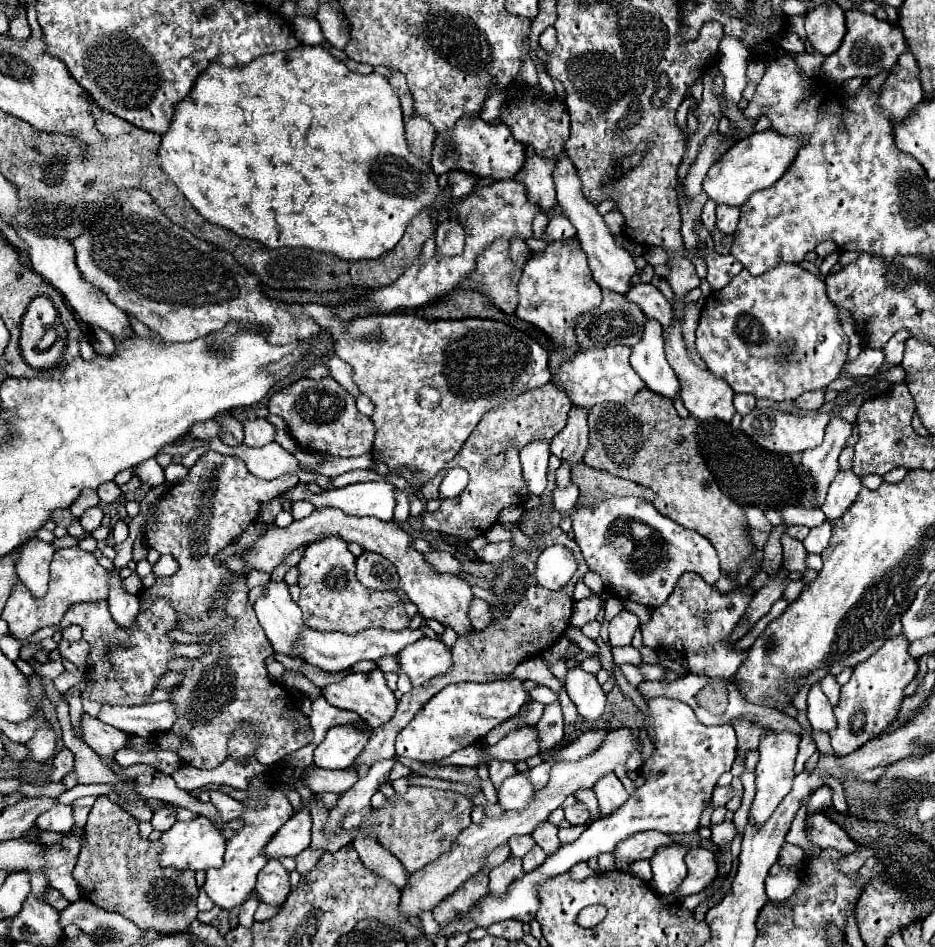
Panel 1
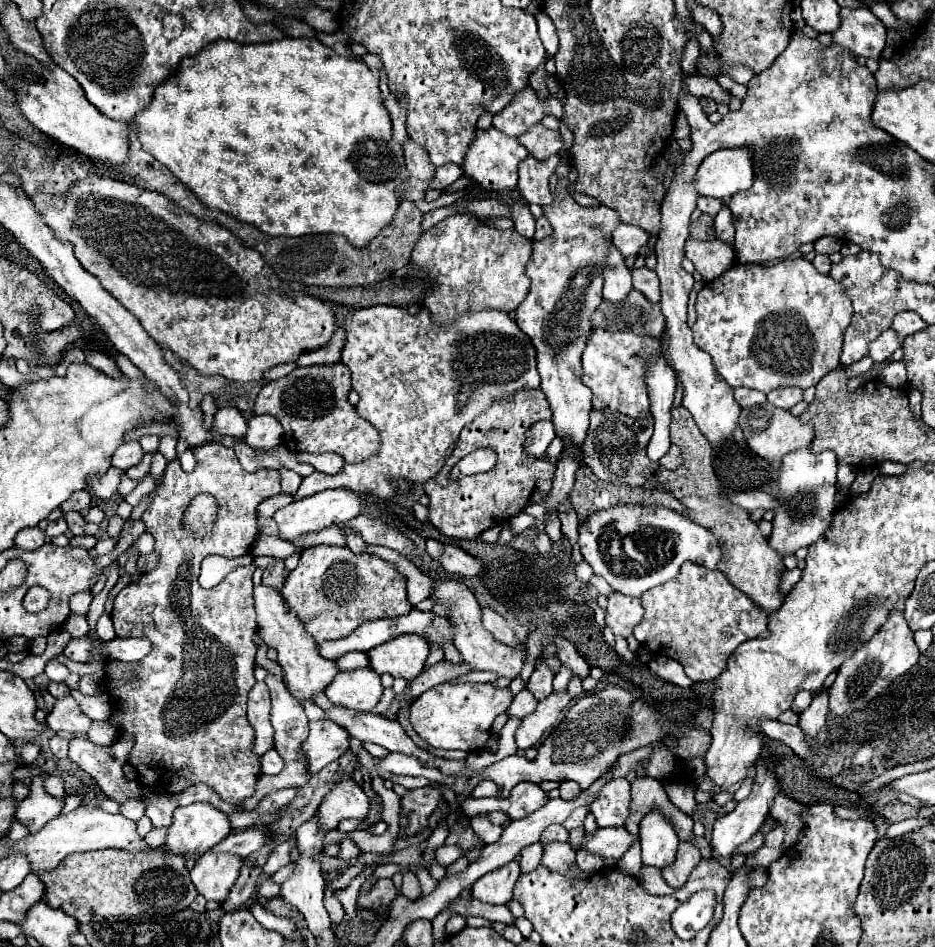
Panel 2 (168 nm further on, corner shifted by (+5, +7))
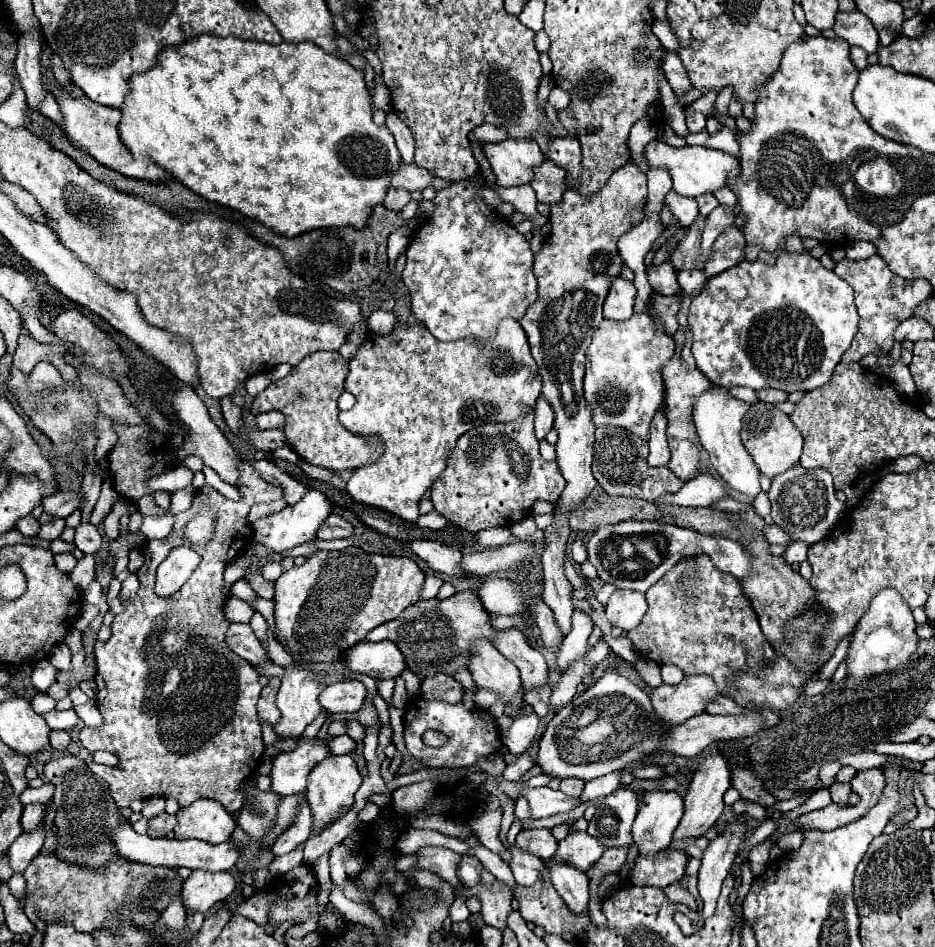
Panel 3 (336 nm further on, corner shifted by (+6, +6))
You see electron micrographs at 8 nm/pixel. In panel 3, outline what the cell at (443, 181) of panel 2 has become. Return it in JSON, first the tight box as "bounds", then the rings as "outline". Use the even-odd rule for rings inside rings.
{"bounds":[391,164,433,190],"outline":[[[401,164],[397,172],[393,174],[391,186],[393,188],[405,188],[405,190],[423,190],[431,184],[433,174],[427,172],[425,168],[419,168],[415,164]]]}

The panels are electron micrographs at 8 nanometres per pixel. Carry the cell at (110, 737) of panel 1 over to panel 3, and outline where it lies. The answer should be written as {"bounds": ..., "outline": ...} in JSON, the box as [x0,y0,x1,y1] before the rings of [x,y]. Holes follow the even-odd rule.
{"bounds":[43,710,79,730],"outline":[[[49,710],[43,714],[43,718],[51,730],[69,730],[79,722],[75,710]]]}

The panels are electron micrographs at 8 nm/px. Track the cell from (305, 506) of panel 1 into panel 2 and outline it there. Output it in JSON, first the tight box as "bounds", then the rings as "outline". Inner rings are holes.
{"bounds":[294,305,540,499],"outline":[[[376,305],[348,313],[344,319],[346,345],[342,349],[342,363],[352,373],[352,389],[358,391],[360,403],[356,411],[380,431],[378,453],[362,463],[344,463],[336,475],[314,471],[304,477],[294,499],[310,497],[330,487],[354,487],[356,491],[372,491],[382,499],[394,497],[390,479],[406,479],[410,485],[418,485],[434,477],[450,453],[456,447],[458,435],[466,423],[486,411],[492,403],[510,397],[520,389],[536,389],[540,385],[536,369],[536,351],[530,337],[502,311],[472,311],[470,315],[458,315],[448,327],[434,323],[430,311],[422,309],[418,315],[410,315],[406,309]]]}

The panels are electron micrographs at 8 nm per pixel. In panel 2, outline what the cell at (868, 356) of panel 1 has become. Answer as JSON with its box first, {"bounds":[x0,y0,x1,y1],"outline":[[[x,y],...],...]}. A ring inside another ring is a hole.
{"bounds":[868,329,900,363],"outline":[[[892,329],[884,331],[878,339],[874,339],[868,347],[868,357],[874,361],[874,363],[882,363],[886,361],[896,349],[900,347],[900,339],[896,337],[896,333]]]}

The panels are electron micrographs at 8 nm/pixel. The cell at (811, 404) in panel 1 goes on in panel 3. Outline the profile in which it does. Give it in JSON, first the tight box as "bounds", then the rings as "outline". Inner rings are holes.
{"bounds":[757,388,787,404],"outline":[[[765,388],[765,390],[757,390],[757,398],[759,398],[761,402],[779,404],[779,402],[785,402],[785,400],[787,400],[787,394],[781,392],[781,390],[775,390],[775,388]]]}

